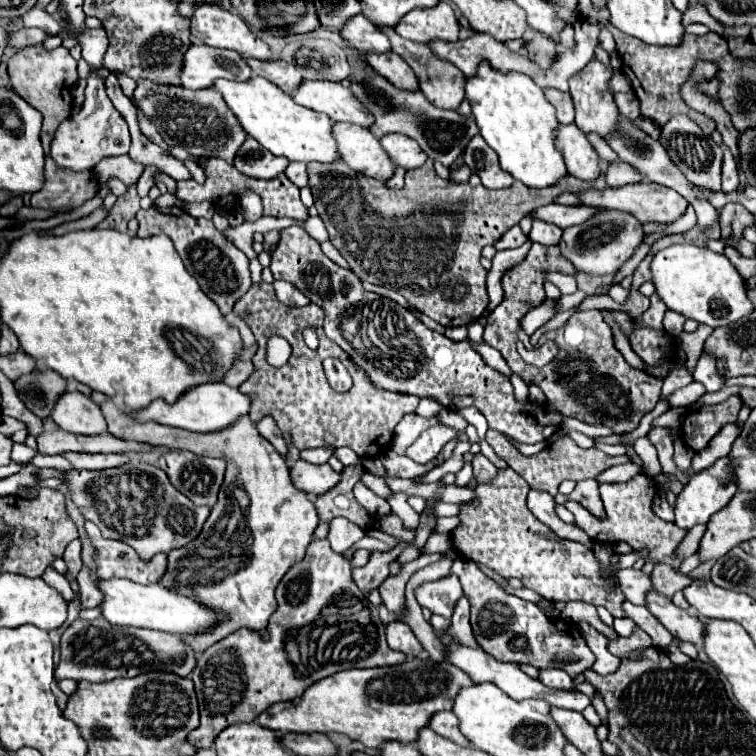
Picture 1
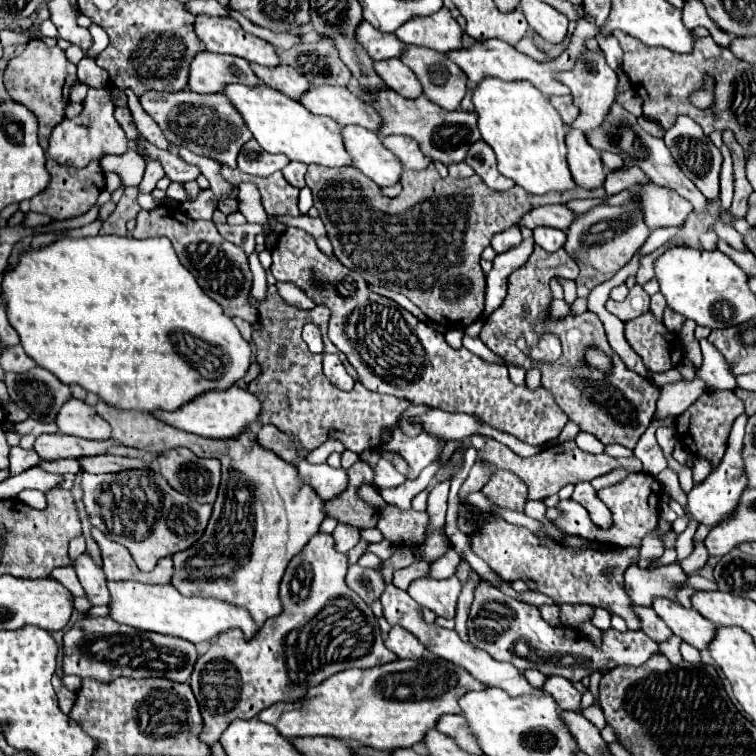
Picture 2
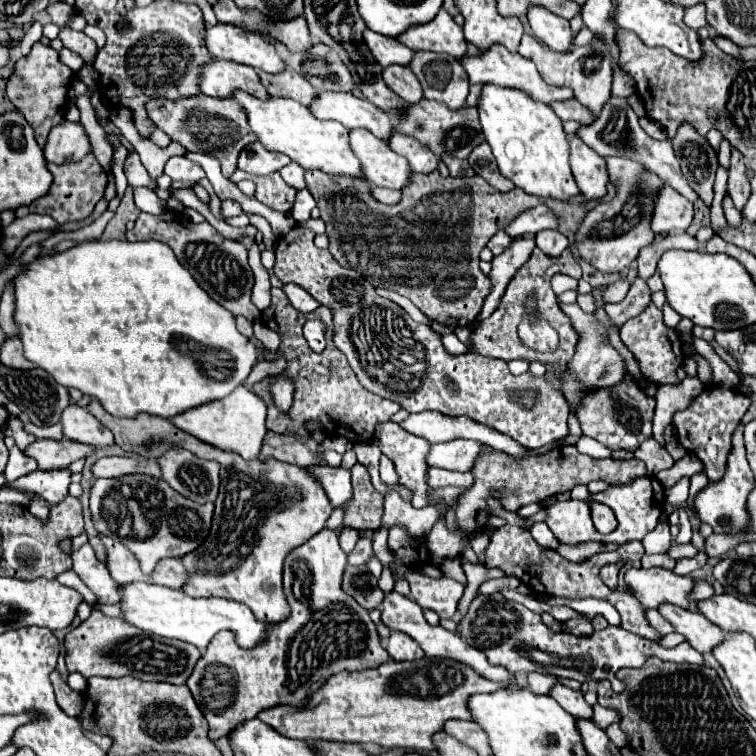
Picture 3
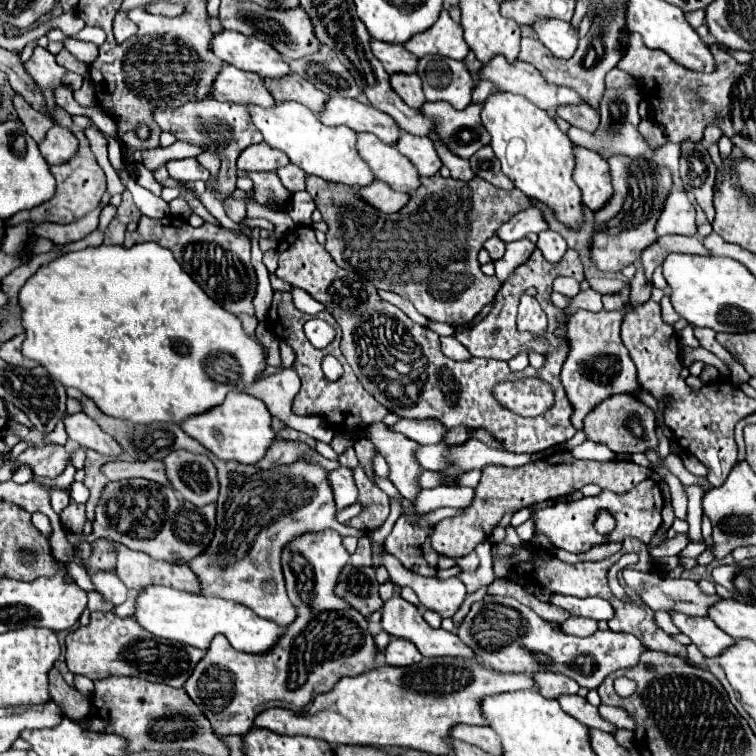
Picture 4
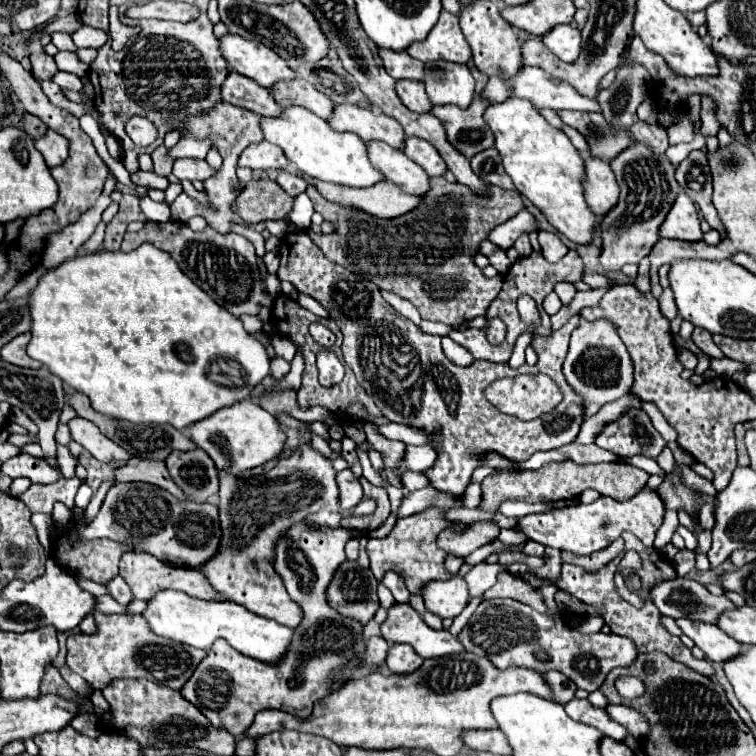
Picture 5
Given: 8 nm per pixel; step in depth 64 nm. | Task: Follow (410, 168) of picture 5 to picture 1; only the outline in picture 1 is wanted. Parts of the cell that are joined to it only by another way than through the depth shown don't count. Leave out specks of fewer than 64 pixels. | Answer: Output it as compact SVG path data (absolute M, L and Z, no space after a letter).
M336 122L334 136L340 148L340 158L350 168L382 182L392 178L396 164L390 160L390 156L380 146L380 140L368 128Z

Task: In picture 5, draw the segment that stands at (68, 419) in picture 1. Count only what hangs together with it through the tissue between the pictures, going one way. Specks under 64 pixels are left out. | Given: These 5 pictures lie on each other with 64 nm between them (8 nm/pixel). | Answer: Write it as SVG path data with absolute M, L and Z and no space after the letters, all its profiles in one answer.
M76 416L74 420L70 420L68 426L72 432L72 440L82 444L96 460L100 460L100 462L126 462L126 460L130 460L130 454L124 448L120 448L118 444L114 444L112 440L108 440L92 422Z

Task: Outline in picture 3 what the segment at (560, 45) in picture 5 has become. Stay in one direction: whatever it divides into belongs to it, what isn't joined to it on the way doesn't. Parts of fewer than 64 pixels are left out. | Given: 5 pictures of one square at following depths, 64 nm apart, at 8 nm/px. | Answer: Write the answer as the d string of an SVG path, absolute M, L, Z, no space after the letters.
M532 8L528 12L528 22L530 22L534 36L538 40L542 40L550 50L570 52L574 34L570 30L568 20L552 14L552 12L544 12L542 8Z

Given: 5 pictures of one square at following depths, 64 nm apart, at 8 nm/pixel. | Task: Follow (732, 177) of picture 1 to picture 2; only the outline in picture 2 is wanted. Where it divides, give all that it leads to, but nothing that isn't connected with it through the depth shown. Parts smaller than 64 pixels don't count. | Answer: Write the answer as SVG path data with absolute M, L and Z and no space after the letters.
M726 146L720 148L722 152L722 174L720 174L720 206L722 210L730 208L732 204L732 158L730 158L730 150Z

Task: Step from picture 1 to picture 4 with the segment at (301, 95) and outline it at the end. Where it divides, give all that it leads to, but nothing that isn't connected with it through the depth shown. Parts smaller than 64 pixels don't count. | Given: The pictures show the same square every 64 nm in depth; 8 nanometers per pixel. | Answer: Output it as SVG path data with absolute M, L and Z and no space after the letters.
M334 96L328 98L320 120L328 126L348 126L354 132L370 132L386 144L396 144L400 138L400 126L388 114L376 110L370 104L358 100Z

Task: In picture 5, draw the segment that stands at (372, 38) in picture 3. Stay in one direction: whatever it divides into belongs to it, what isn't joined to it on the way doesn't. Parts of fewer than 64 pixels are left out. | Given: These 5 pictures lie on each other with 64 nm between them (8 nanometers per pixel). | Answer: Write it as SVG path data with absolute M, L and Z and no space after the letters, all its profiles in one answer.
M380 50L380 56L384 60L386 72L394 80L418 80L418 82L424 82L424 62L408 56L408 52Z

